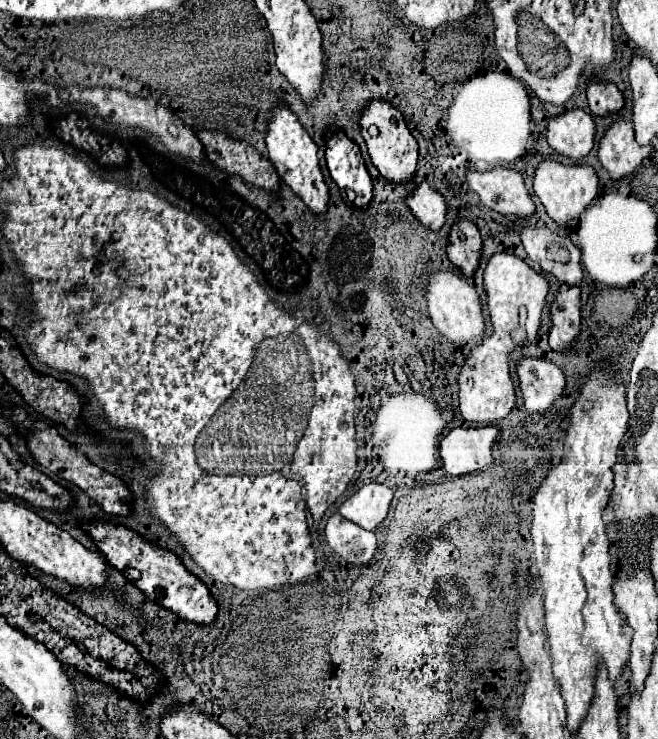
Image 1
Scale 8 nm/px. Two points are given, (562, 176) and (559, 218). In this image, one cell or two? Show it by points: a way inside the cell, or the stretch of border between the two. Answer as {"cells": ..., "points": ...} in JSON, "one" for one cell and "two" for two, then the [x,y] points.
{"cells":"one","points":[[565,197]]}

